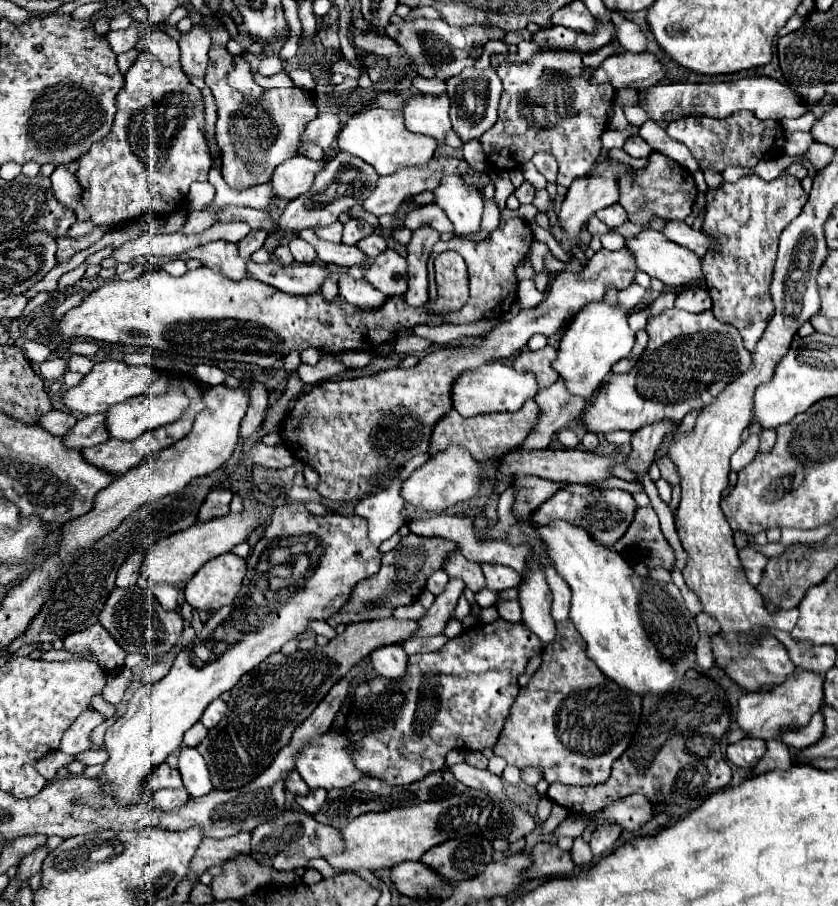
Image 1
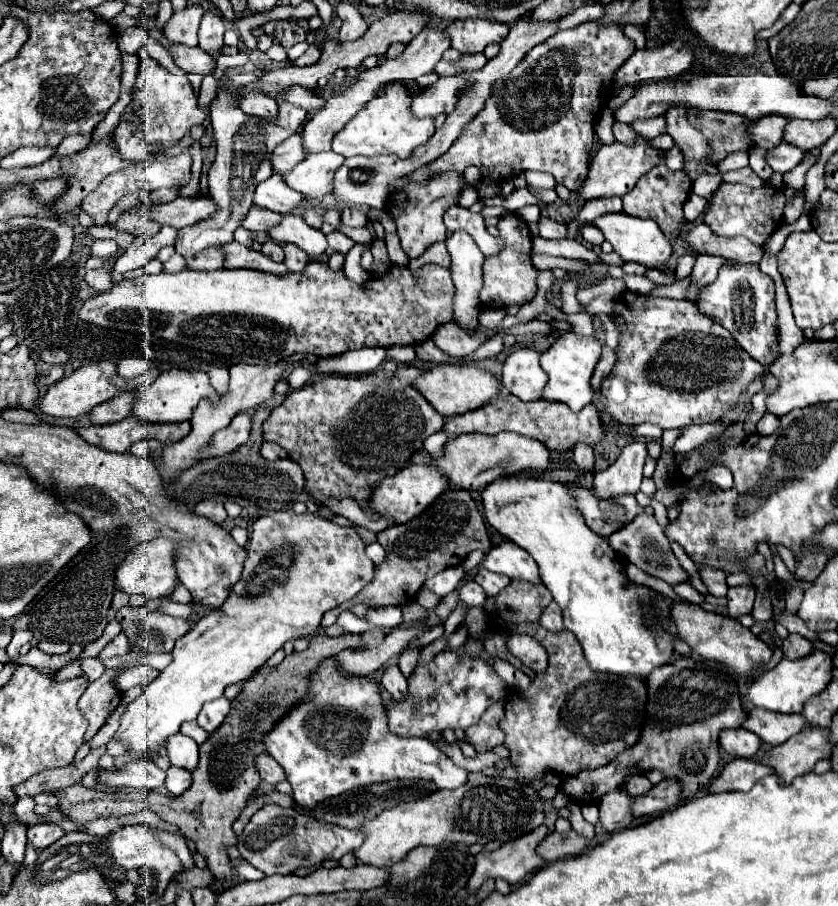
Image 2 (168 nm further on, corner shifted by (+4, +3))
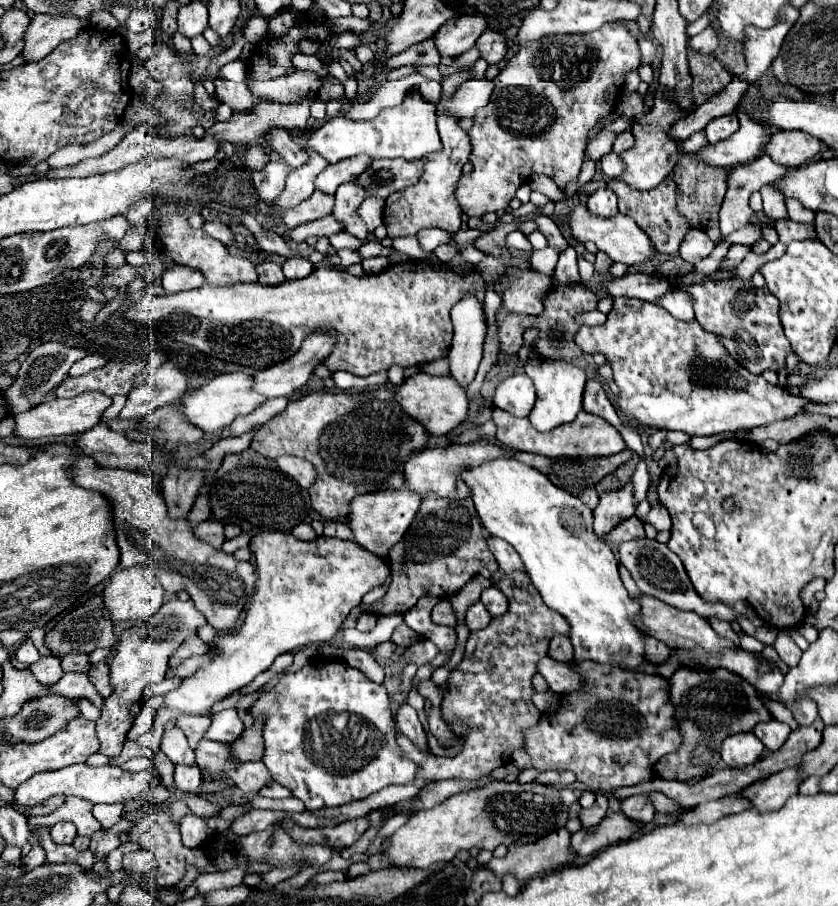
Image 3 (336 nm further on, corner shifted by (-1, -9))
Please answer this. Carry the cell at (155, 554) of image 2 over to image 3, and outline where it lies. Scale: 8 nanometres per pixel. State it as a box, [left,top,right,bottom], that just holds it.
[103,564,165,622]

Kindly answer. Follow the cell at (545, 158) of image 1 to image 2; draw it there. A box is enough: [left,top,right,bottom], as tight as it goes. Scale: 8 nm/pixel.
[524,170,556,190]

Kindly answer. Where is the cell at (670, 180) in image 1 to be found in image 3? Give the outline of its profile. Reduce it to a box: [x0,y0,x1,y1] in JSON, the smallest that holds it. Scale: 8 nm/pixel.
[607,180,691,254]

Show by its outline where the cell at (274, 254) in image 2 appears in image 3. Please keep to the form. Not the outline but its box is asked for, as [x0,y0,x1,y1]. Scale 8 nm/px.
[257,260,285,284]

